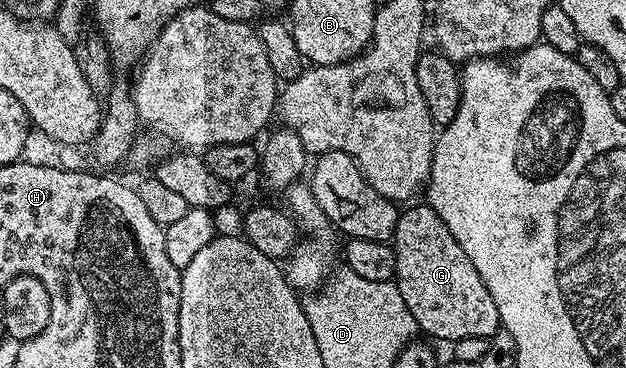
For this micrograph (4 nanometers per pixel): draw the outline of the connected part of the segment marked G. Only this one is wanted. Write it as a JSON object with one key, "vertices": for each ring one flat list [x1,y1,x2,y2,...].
{"vertices":[[415,203,407,206,412,208,404,207,400,211,393,247,397,258,394,282,401,290,401,298,405,298,405,306,409,306,409,314,413,314,416,329,420,333,428,332,429,335,448,342,474,336,488,338,494,336,500,331,501,325,497,302,493,302,493,294,485,290,485,282,481,282,481,274,477,274,473,262,469,262,465,250,461,250,461,246,457,243,457,238,449,234,449,226,445,226,445,222,437,218,437,214,427,203]]}

